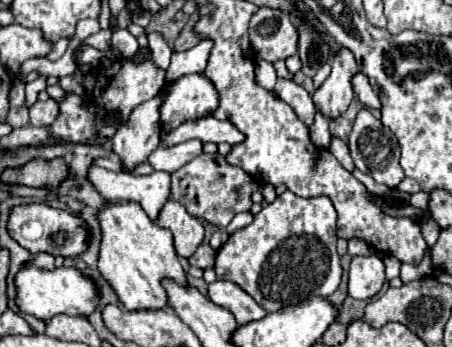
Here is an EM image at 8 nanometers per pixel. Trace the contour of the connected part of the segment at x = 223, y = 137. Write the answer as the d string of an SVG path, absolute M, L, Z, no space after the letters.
M212 115L200 117L196 121L184 121L180 127L166 131L160 121L160 145L172 147L188 139L200 139L200 141L212 141L212 143L230 143L236 145L244 139L244 135L230 123L230 121L218 121Z

